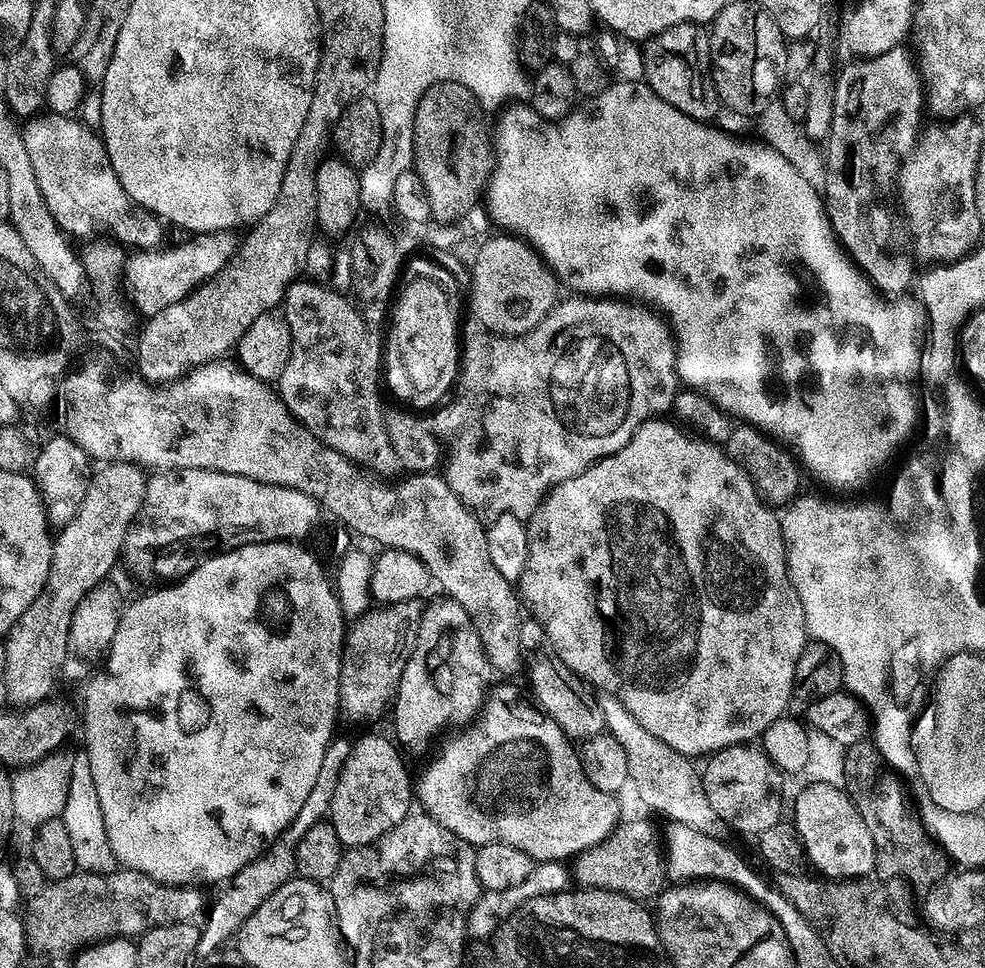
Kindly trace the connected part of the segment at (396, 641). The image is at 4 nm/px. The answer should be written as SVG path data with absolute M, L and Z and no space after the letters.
M417 598L375 607L374 612L358 617L353 624L351 621L344 637L344 657L340 671L340 707L345 717L348 715L368 718L391 705L398 682L402 678L402 670L406 670L406 662L416 644L416 625L420 623L425 607L425 601Z

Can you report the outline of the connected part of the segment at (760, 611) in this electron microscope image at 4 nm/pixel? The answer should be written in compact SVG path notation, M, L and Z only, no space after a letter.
M668 418L648 420L642 426L638 426L638 430L634 430L630 442L626 442L626 446L622 446L622 450L602 458L597 464L591 464L586 470L574 474L574 478L566 478L566 482L556 484L548 491L548 495L545 496L541 504L534 510L534 514L528 517L526 521L528 525L528 557L526 558L526 570L518 581L518 596L526 605L526 608L526 603L528 603L529 610L544 623L544 632L548 635L549 642L552 643L553 650L551 649L551 651L554 653L555 659L573 677L581 676L582 679L589 680L601 693L613 695L634 716L635 721L643 729L648 730L650 734L658 738L659 742L664 742L666 746L670 746L678 754L689 758L695 758L695 756L707 758L713 752L723 748L729 748L735 744L747 744L755 741L755 736L756 739L763 737L764 732L770 726L770 722L781 719L788 712L788 703L793 703L794 700L798 658L808 647L810 637L806 626L806 614L802 614L802 598L798 598L798 590L794 590L792 579L788 573L788 551L784 548L779 515L769 507L764 497L760 495L760 492L754 486L751 478L728 457L727 451L721 445L712 444L709 440L705 440L703 436L689 434L679 423L669 420Z

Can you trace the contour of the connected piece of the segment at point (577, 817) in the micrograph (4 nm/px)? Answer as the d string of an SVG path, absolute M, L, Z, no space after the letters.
M495 694L487 697L486 703L482 709L482 715L479 717L480 732L476 732L472 736L472 744L464 744L457 754L456 760L436 760L424 772L424 777L418 780L418 800L422 803L423 811L432 816L441 824L446 826L446 830L450 830L458 838L462 838L467 844L479 846L482 844L505 844L506 846L514 846L517 850L522 850L534 862L541 861L567 861L569 858L575 858L581 852L585 852L587 848L592 848L596 844L601 844L608 835L615 830L617 824L622 819L620 813L620 804L615 795L611 792L603 792L598 790L598 786L594 786L590 782L590 778L586 778L584 767L580 761L580 753L574 747L573 741L565 736L564 732L557 727L556 723L548 716L545 716L539 708L531 703L523 704L520 700L507 700L504 696L495 696Z

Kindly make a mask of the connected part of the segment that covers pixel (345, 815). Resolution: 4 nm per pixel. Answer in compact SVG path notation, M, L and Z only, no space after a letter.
M364 736L360 741L356 740L352 745L348 760L342 766L338 786L334 791L330 823L334 826L340 843L345 849L375 844L394 826L398 826L398 822L402 822L402 818L406 818L409 812L413 811L414 780L408 777L408 770L400 758L401 751L389 737L388 740L384 736Z

